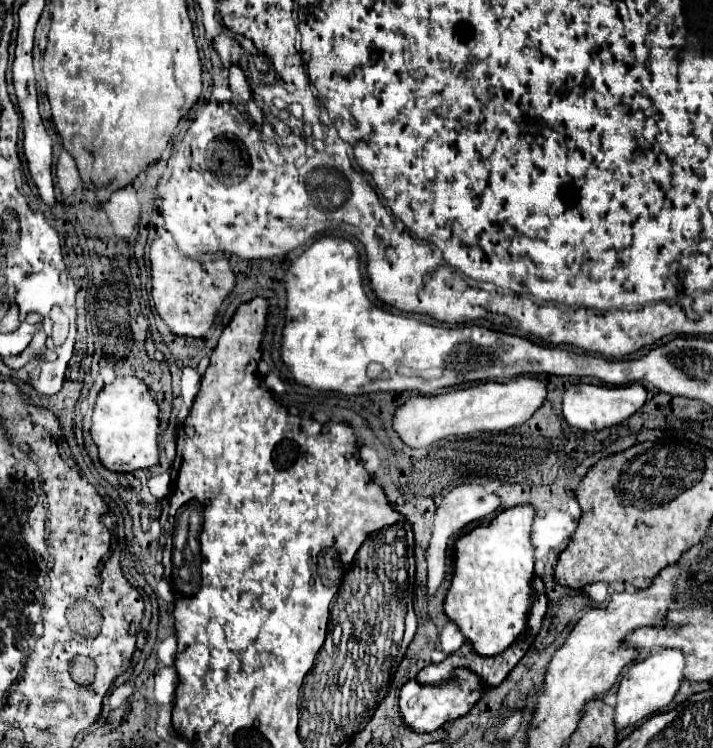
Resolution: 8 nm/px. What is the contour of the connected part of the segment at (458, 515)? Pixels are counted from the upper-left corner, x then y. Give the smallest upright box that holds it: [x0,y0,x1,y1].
[425,483,501,593]

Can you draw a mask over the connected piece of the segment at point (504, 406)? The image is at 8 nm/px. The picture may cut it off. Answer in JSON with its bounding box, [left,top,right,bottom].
[393,377,547,449]

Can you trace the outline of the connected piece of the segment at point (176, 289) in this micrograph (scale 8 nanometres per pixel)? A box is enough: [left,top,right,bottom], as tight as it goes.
[151,239,235,337]

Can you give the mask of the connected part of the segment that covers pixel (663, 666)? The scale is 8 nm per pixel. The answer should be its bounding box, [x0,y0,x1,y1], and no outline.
[615,649,685,729]

